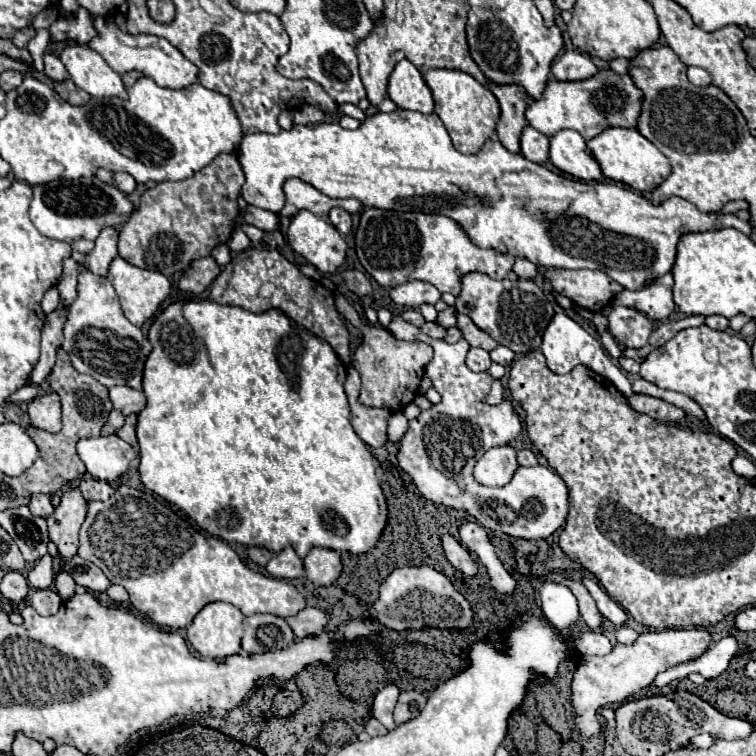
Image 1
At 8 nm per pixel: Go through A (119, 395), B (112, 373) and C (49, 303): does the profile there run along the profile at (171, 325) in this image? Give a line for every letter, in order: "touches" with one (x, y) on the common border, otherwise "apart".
A: touches (145, 404)
B: touches (146, 359)
C: apart

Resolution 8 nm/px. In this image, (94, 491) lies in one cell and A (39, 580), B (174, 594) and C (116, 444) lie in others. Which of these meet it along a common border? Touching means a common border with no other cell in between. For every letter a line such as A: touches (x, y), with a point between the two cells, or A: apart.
A: apart
B: touches (103, 500)
C: touches (100, 479)

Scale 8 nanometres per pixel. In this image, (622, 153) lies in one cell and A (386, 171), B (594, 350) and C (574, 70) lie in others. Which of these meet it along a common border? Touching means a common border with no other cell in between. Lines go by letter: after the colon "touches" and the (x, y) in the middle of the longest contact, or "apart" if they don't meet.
A: touches (624, 184)
B: apart
C: apart

